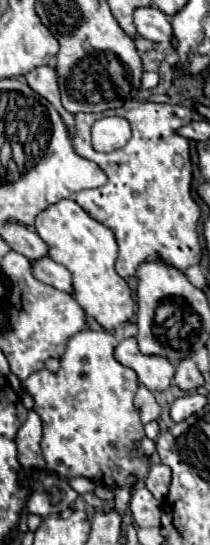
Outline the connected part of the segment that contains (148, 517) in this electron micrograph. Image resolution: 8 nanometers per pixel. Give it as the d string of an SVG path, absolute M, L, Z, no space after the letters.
M135 487L131 491L131 513L135 517L135 523L139 527L151 527L151 525L159 525L159 517L161 517L161 505L157 503L157 499L153 497L153 493L145 487Z

